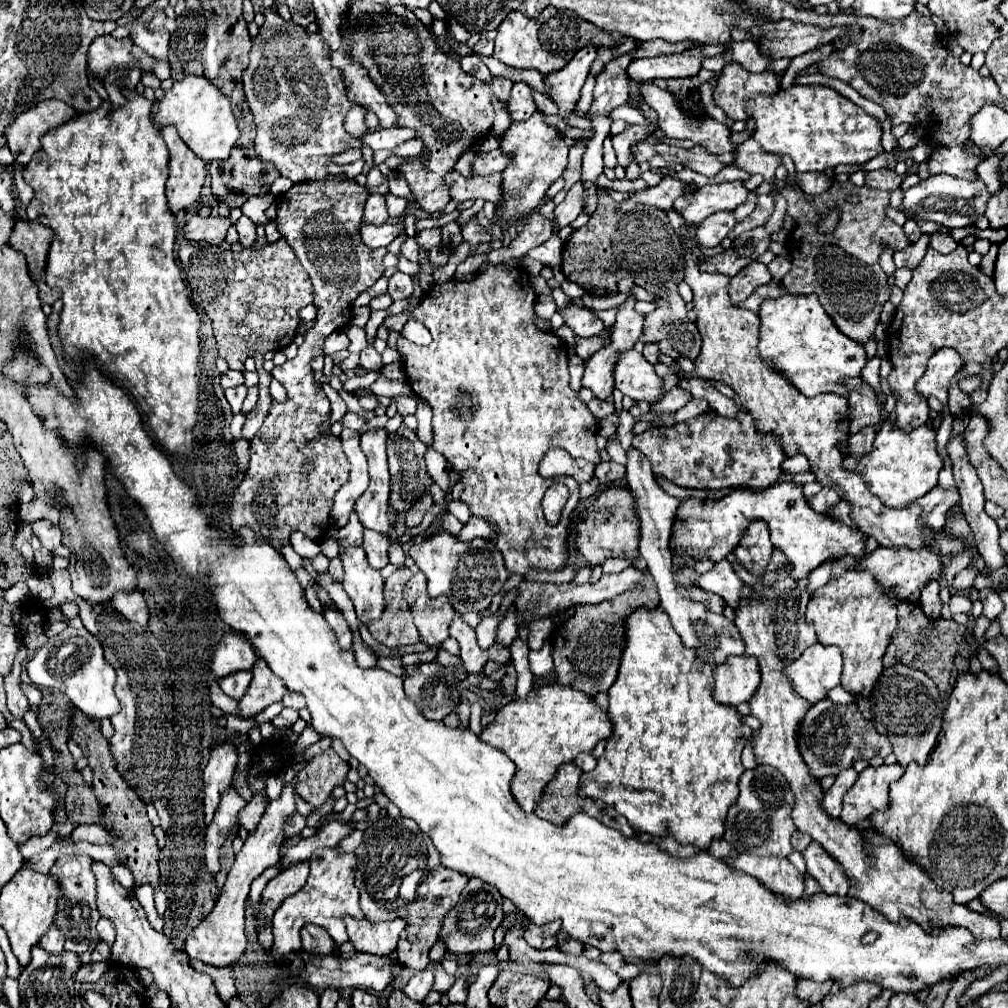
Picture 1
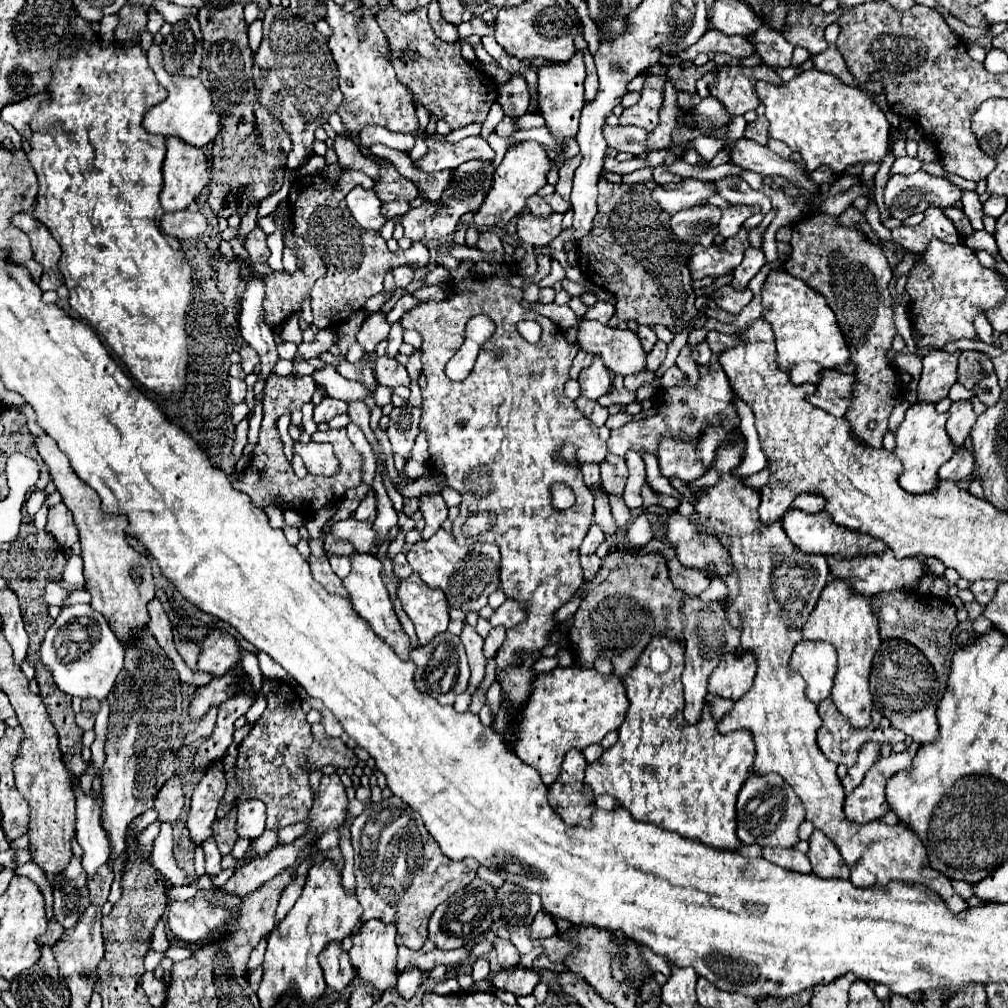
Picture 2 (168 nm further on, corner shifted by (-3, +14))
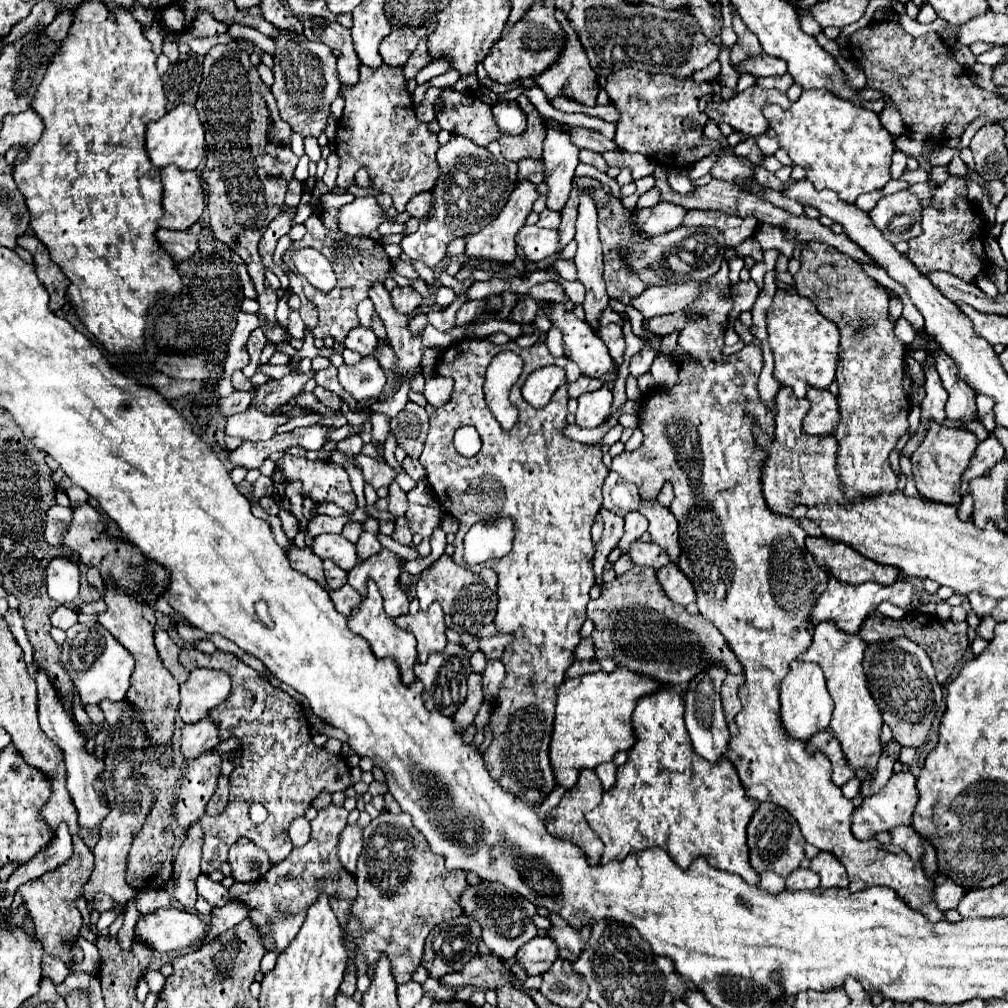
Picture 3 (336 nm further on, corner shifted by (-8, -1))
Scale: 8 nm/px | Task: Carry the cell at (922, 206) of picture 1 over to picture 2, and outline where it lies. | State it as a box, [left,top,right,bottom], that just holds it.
[883,171,963,221]

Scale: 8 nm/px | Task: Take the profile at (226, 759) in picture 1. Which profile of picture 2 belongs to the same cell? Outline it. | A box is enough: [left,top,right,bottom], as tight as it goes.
[185,763,225,847]

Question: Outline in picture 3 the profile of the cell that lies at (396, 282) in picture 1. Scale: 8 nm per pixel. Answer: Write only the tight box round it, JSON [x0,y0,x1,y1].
[390,286,422,314]

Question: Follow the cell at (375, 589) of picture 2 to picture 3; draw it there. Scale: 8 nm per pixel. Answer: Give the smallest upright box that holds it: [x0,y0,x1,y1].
[348,580,418,684]

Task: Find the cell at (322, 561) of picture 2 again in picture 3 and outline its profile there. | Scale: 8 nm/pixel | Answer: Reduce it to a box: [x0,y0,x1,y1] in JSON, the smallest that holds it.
[288,546,330,590]

